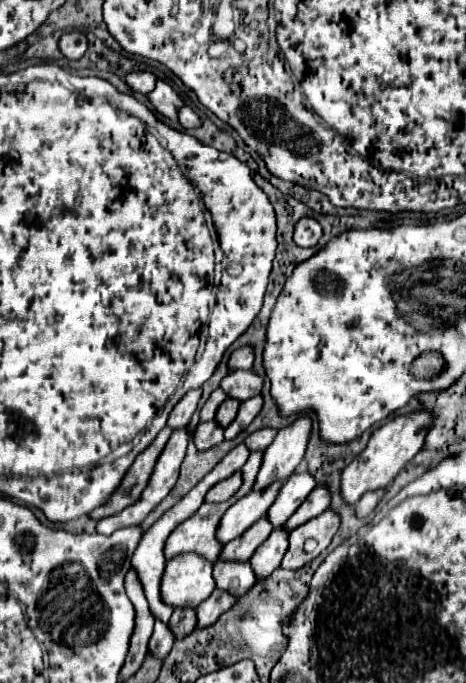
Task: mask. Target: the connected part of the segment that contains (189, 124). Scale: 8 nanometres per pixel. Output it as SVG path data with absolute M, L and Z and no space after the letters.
M182 106L180 112L178 112L178 122L184 126L184 128L196 128L200 126L200 118L194 114L194 110L190 106Z

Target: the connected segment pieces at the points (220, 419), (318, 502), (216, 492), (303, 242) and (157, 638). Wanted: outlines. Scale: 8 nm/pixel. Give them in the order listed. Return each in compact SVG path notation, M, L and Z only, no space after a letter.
M226 398L222 404L220 404L220 408L218 408L218 412L216 412L216 424L218 426L222 426L222 428L226 428L234 418L236 418L236 412L238 412L238 406L240 406L240 402L238 400L234 400L234 398Z
M316 486L308 498L304 500L304 504L286 520L286 524L282 526L286 532L302 526L304 522L308 522L310 518L320 516L324 510L328 510L328 500L330 500L330 492L326 486Z
M240 472L232 474L232 478L226 478L224 482L218 482L216 486L212 486L212 490L208 490L208 494L204 496L204 502L212 502L212 504L218 504L218 502L226 502L242 484L242 476Z
M300 218L294 226L294 242L302 248L312 248L322 236L322 226L316 218Z
M156 622L154 632L152 632L152 642L148 642L148 652L154 658L164 660L168 652L172 650L172 644L174 644L174 634L170 632L170 628L162 622Z

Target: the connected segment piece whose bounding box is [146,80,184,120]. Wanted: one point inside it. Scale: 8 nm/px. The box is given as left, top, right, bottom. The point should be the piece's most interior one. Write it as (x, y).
(166, 101)

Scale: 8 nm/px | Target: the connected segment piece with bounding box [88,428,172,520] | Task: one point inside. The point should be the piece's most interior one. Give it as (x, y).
(135, 481)

